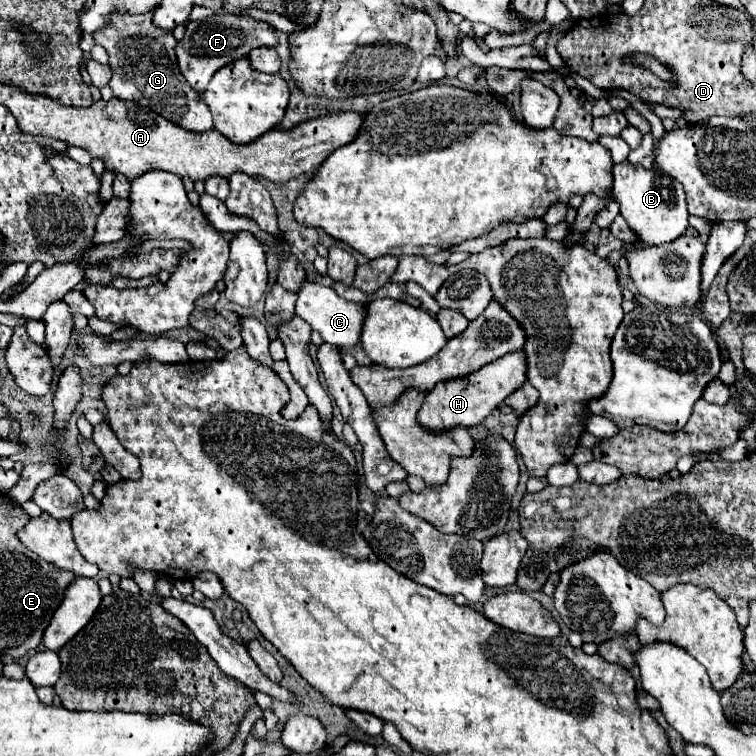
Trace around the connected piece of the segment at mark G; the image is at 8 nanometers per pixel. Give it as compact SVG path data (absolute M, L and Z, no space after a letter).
M152 13L148 15L124 15L124 19L112 19L108 27L102 27L94 33L98 45L102 45L110 55L112 79L110 89L120 99L136 99L140 105L150 107L158 115L164 115L168 121L176 123L188 131L210 131L212 115L208 105L202 101L196 91L184 83L176 67L176 39L172 31L158 29L152 23Z

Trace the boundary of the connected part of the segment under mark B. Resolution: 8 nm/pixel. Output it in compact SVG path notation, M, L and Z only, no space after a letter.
M628 161L614 165L612 175L612 197L620 203L620 215L634 231L636 243L640 247L664 245L686 233L690 213L686 209L684 189L680 187L680 183L676 183L676 179L664 175L656 167L646 171L642 167L632 167Z

